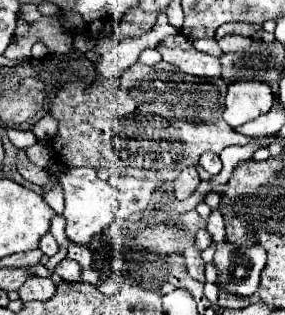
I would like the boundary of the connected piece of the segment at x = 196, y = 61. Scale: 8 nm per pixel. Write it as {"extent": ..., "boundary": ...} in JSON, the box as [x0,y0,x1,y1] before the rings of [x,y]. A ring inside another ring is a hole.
{"extent":[158,34,222,78],"boundary":[[[178,34],[172,38],[164,38],[158,46],[158,52],[162,54],[162,60],[174,64],[186,74],[192,76],[206,76],[206,78],[216,78],[222,72],[220,60],[216,56],[210,56],[206,52],[196,50],[186,36]]]}

